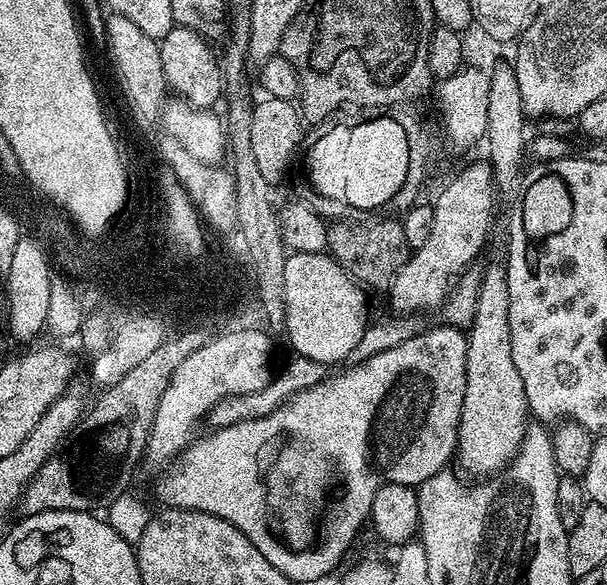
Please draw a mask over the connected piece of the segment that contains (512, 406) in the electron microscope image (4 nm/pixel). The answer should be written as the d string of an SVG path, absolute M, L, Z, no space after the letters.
M487 268L481 272L479 293L475 299L473 322L465 332L465 398L459 419L457 464L475 478L490 478L503 471L519 452L529 423L525 386L517 366L513 366L509 338L509 286L507 269Z

